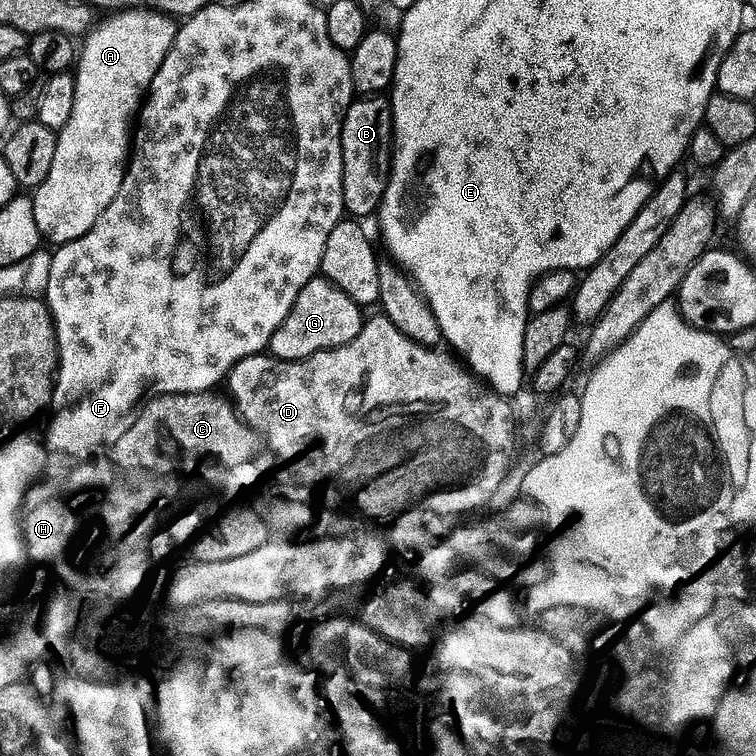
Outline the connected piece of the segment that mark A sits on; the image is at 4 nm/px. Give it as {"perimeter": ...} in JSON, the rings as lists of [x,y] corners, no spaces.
{"perimeter":[[[137,6],[109,16],[112,17],[101,24],[99,21],[83,37],[74,69],[74,114],[70,114],[70,122],[57,135],[58,151],[54,153],[54,166],[50,166],[50,178],[46,178],[46,182],[42,182],[42,186],[34,192],[34,214],[38,218],[38,230],[45,241],[53,240],[56,246],[69,244],[85,236],[94,222],[102,218],[106,206],[114,202],[118,190],[122,190],[126,165],[130,160],[130,145],[134,140],[134,121],[162,62],[166,62],[166,54],[170,54],[176,45],[177,21],[162,12]]]}

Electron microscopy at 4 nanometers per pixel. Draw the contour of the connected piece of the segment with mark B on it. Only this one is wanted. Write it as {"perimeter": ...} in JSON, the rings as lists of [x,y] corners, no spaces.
{"perimeter":[[[384,96],[361,97],[353,101],[342,128],[343,202],[345,213],[366,220],[379,211],[391,175],[393,116],[391,101]]]}

